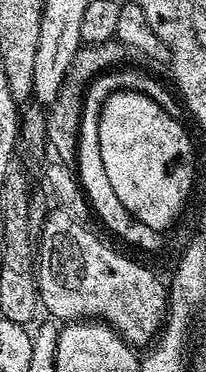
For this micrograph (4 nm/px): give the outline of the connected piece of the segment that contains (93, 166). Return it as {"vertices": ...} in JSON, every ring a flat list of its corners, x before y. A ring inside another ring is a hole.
{"vertices":[[117,68,108,70,102,76,98,76,90,84,90,88,84,97,84,107,82,108,82,120,80,121,80,141,76,144,75,165,78,167,78,177,80,186,88,198,88,205,91,213,100,217,100,222,116,238,121,238,124,242,129,242,132,246,137,246,140,250,156,250,160,246,161,231,150,228,142,224,131,214,118,200,114,193,114,187,110,185,110,179,106,177,106,168,102,164,102,152,100,151,100,141,98,140,98,128,100,127,100,113,107,104,108,98,117,92,148,92,151,91,152,82,148,78,140,78,136,70,132,68]]}

